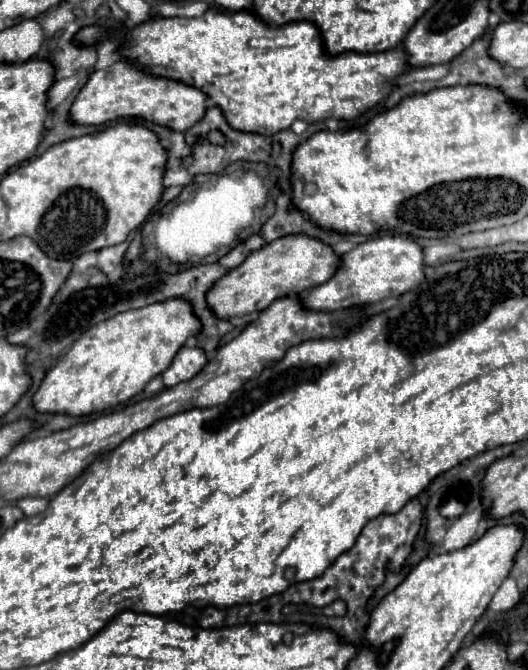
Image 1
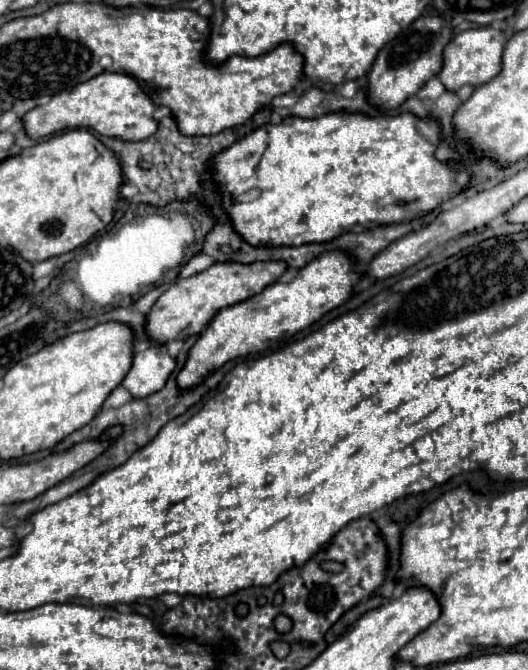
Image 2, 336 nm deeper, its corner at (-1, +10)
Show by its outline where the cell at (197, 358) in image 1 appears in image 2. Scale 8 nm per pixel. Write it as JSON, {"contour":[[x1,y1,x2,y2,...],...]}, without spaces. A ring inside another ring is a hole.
{"contour":[[152,344,148,350,138,352,134,356,134,364,132,364,130,372,126,374,122,386,128,388,134,398,146,398,146,396,164,388,168,376,174,372,174,368,176,368,176,358,168,354,168,346,166,344]]}

